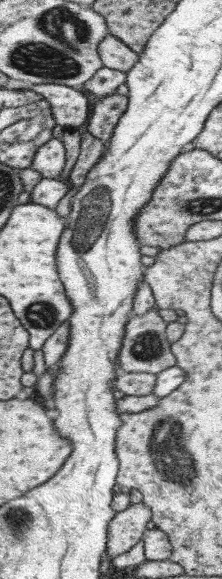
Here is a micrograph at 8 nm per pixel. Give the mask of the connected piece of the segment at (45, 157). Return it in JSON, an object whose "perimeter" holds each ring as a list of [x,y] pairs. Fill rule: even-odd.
{"perimeter":[[[52,138],[36,150],[30,168],[38,171],[42,178],[57,179],[62,173],[65,161],[64,143],[60,138]]]}

